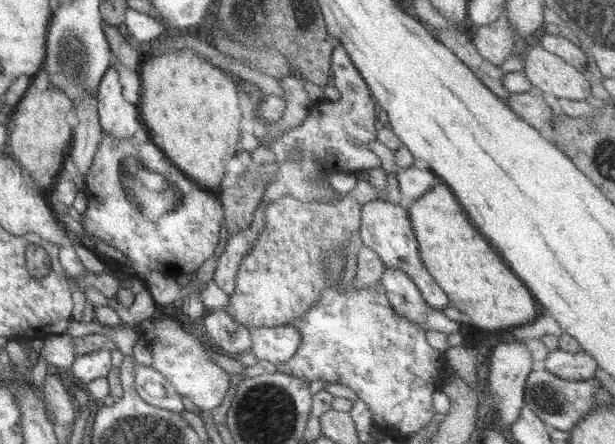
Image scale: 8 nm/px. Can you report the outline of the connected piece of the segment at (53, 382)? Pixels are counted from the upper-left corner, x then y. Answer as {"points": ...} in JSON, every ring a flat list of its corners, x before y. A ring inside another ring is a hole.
{"points":[[54,370,49,371,44,378,42,390,54,416,53,423,64,428,72,426,80,412,76,412,74,400,68,394,66,375]]}

